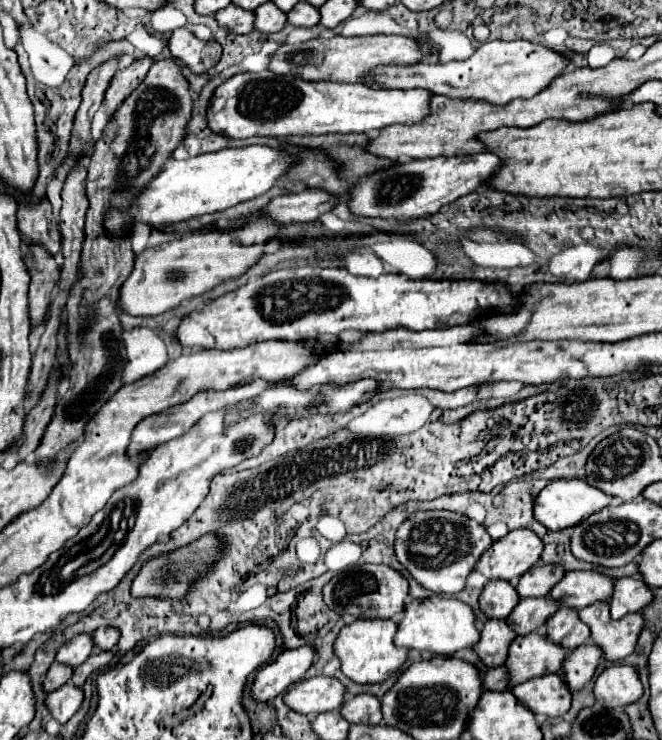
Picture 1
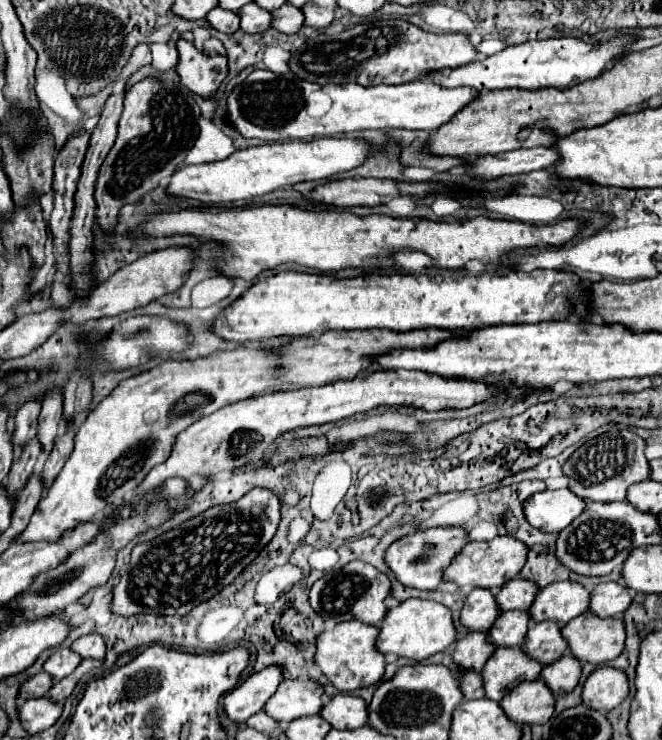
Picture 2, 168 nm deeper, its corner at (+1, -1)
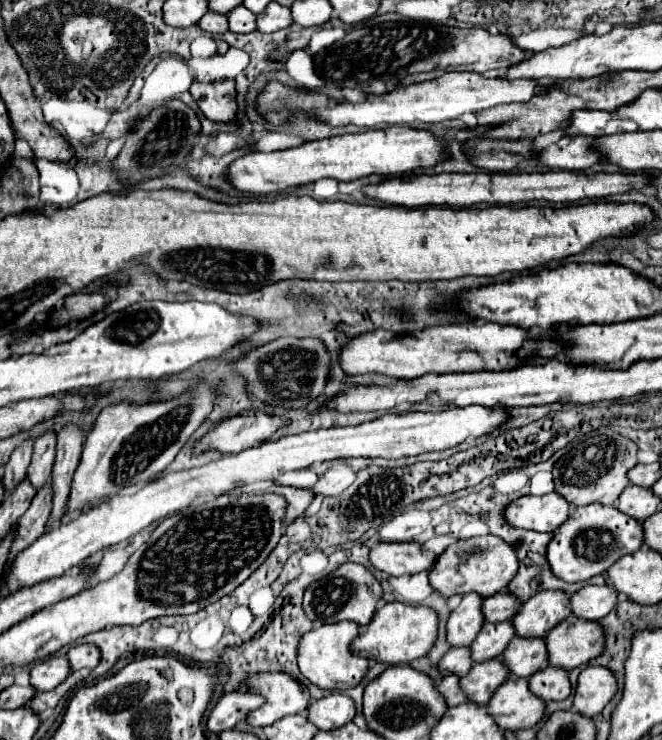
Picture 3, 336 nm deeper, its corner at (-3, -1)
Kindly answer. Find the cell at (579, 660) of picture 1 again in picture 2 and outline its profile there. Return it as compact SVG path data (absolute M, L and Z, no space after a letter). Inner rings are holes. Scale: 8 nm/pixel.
M565 653L555 663L545 665L539 675L539 679L547 683L547 687L553 691L553 695L573 691L573 687L579 683L579 677L581 677L581 663L571 653Z

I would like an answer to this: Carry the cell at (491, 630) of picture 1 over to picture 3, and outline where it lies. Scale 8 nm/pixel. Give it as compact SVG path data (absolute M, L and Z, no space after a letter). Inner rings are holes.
M451 647L439 661L439 669L445 675L455 673L461 677L461 675L467 675L471 667L473 667L473 659L469 653L469 647Z

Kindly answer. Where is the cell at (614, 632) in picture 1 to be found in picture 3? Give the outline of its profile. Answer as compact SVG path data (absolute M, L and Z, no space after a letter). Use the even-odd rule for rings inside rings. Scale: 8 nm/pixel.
M569 615L549 631L547 651L549 665L571 671L605 651L605 629L597 621L585 621Z

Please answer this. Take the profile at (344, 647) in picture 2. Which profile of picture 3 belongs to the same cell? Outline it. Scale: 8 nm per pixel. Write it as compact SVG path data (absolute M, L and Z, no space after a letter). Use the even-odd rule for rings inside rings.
M349 621L321 625L317 629L307 631L299 643L299 669L301 669L301 673L321 689L345 691L345 689L357 687L369 671L369 659L359 657L351 651L351 643L355 637L359 637L359 625L349 623Z

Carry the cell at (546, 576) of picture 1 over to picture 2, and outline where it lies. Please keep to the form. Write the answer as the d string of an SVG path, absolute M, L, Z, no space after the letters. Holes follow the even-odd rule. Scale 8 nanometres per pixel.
M515 577L513 581L505 583L501 591L495 595L499 611L527 611L537 595L537 587L533 581L525 581Z

